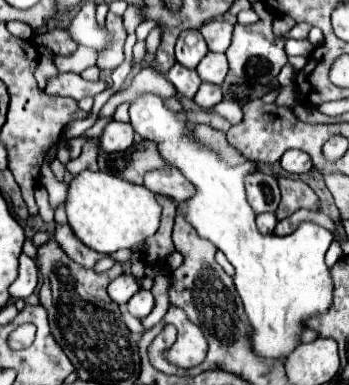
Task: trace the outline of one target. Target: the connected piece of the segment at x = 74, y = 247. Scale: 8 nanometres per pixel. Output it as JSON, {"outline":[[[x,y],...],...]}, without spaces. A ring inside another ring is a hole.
{"outline":[[[56,224],[54,240],[60,244],[60,248],[62,248],[74,262],[78,262],[78,264],[82,264],[82,266],[92,268],[92,266],[96,264],[96,260],[102,258],[102,254],[86,248],[86,244],[82,244],[82,242],[74,236],[70,224]]]}

